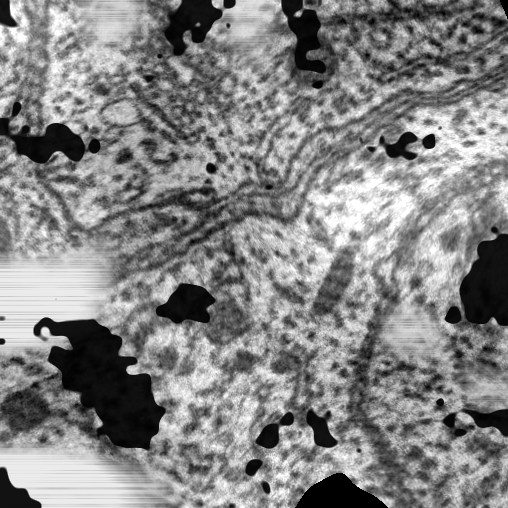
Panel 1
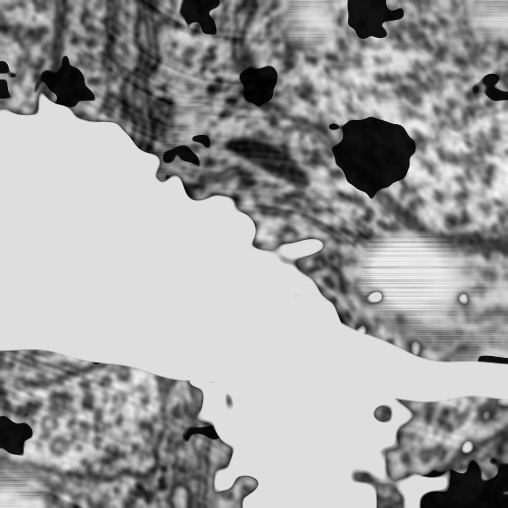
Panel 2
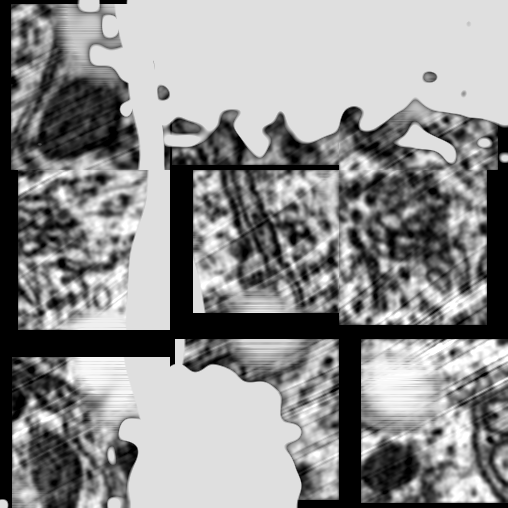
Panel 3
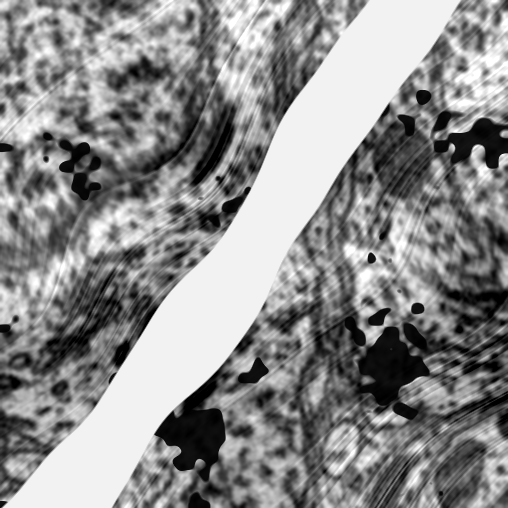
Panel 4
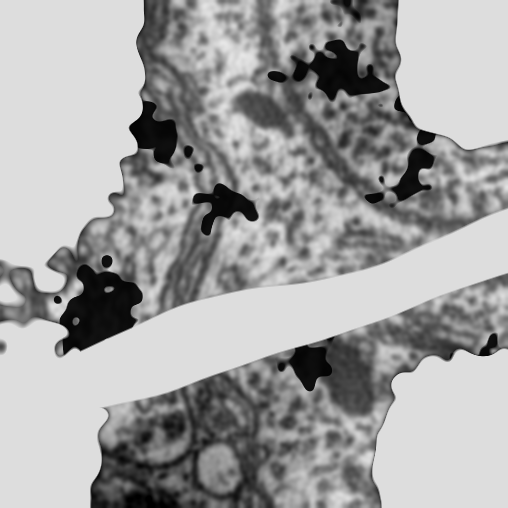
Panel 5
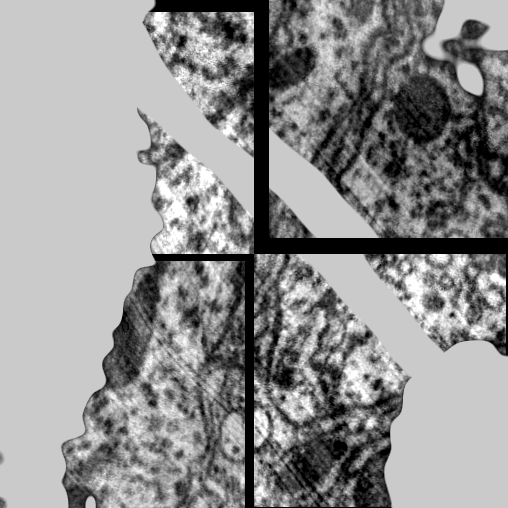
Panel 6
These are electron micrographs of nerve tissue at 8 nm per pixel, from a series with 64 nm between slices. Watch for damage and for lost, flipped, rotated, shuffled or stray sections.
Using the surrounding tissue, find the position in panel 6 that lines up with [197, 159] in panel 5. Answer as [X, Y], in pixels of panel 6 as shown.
[349, 138]

